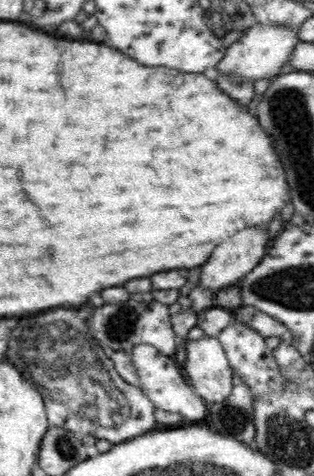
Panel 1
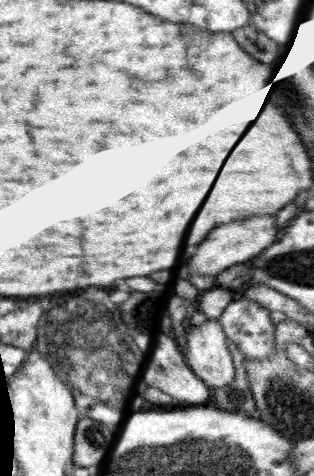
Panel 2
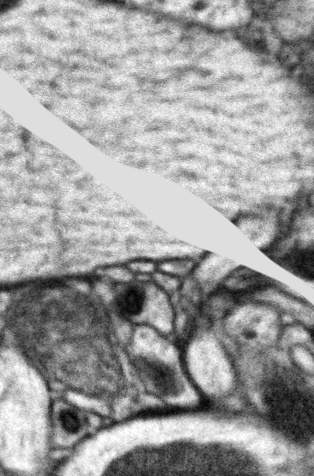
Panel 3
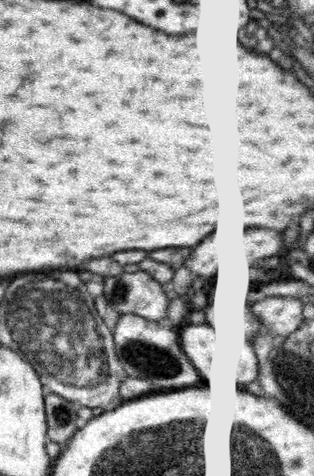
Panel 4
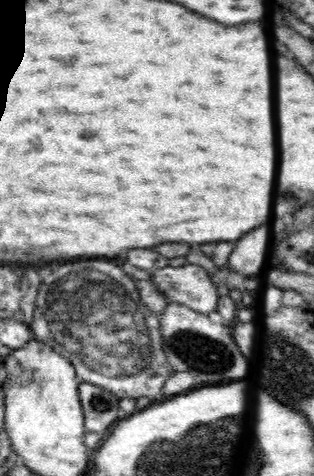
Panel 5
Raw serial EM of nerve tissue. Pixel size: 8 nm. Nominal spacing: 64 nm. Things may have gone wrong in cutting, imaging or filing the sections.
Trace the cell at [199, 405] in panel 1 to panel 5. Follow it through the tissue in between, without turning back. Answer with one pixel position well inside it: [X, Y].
[197, 347]

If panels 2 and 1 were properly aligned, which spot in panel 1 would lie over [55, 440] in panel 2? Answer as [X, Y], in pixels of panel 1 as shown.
[24, 447]

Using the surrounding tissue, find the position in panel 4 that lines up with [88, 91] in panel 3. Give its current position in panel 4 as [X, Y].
[54, 99]

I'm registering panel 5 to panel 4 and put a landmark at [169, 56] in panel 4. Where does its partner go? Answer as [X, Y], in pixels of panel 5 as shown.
[222, 49]

